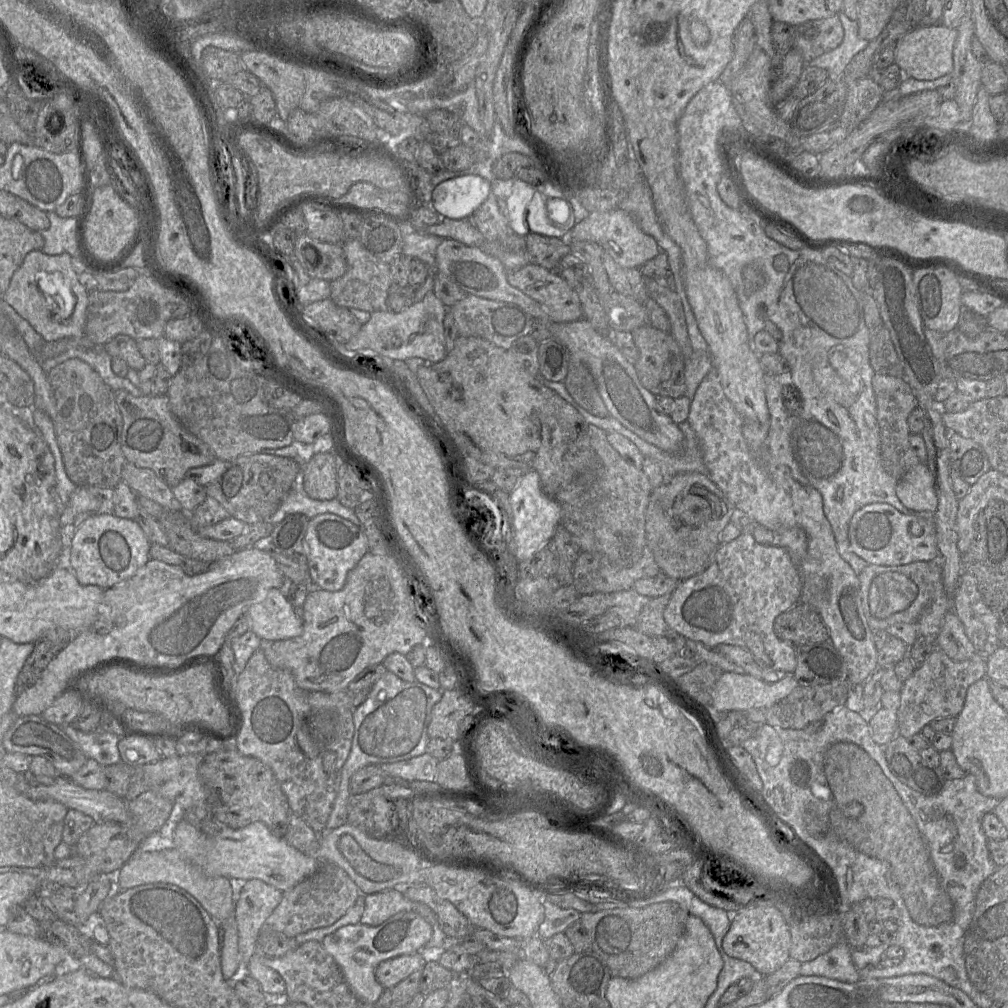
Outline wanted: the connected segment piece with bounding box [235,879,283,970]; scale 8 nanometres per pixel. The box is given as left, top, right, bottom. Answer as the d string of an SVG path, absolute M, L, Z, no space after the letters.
M259 879L246 881L235 904L238 951L242 970L258 951L257 939L266 919L279 905L283 892Z

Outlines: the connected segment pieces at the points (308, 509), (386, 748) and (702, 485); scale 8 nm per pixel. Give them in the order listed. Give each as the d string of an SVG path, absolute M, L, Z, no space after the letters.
M300 466L300 478L293 484L290 491L287 493L287 495L284 497L284 499L281 501L280 505L278 506L277 510L266 520L263 521L269 521L273 525L278 524L281 522L286 516L290 514L303 514L307 516L309 519L313 518L319 514L322 513L332 513L336 514L342 518L345 518L355 524L357 527L359 527L364 532L364 525L360 522L358 517L356 516L354 509L344 507L337 498L334 498L332 500L315 500L310 498L307 493L305 492L302 484L301 479L301 466Z
M386 671L373 684L365 701L355 708L353 712L355 729L352 746L349 756L341 769L340 785L326 823L326 830L333 830L347 823L347 801L351 795L349 782L356 771L368 765L403 761L426 753L429 741L428 726L431 721L431 711L433 706L440 701L443 691L445 690L433 689L417 680L405 682L390 671Z
M676 473L669 484L652 489L645 515L647 544L662 573L684 581L709 567L721 546L720 533L736 517L734 505L705 474Z

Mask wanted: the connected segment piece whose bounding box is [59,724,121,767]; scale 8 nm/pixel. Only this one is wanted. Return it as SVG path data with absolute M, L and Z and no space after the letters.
M72 724L62 725L64 732L76 742L88 759L94 759L106 767L121 762L118 742L121 737L107 732L85 733Z

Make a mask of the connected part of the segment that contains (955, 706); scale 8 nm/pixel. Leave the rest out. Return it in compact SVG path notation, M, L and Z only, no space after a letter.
M936 648L929 658L903 681L900 706L897 710L898 735L910 738L937 719L957 717L964 706L969 686L986 676L986 662L987 658L979 653L964 661L955 661Z

